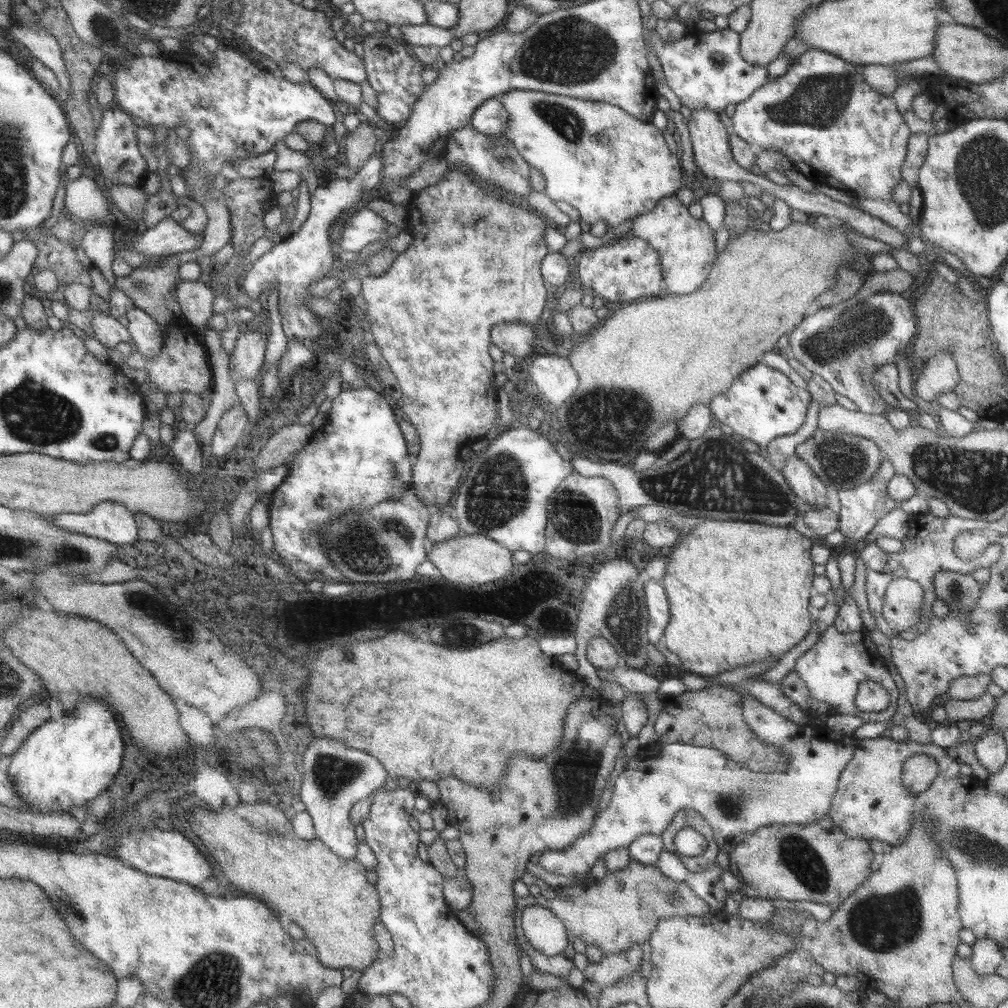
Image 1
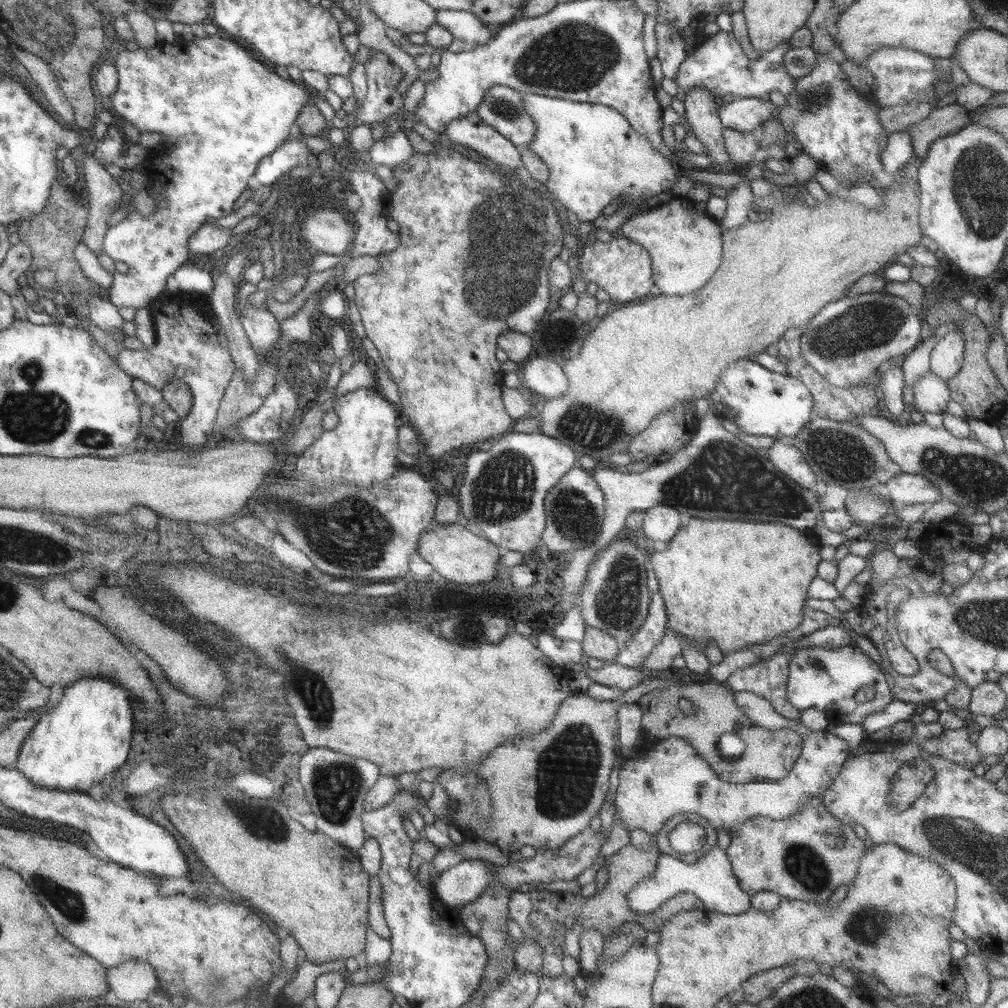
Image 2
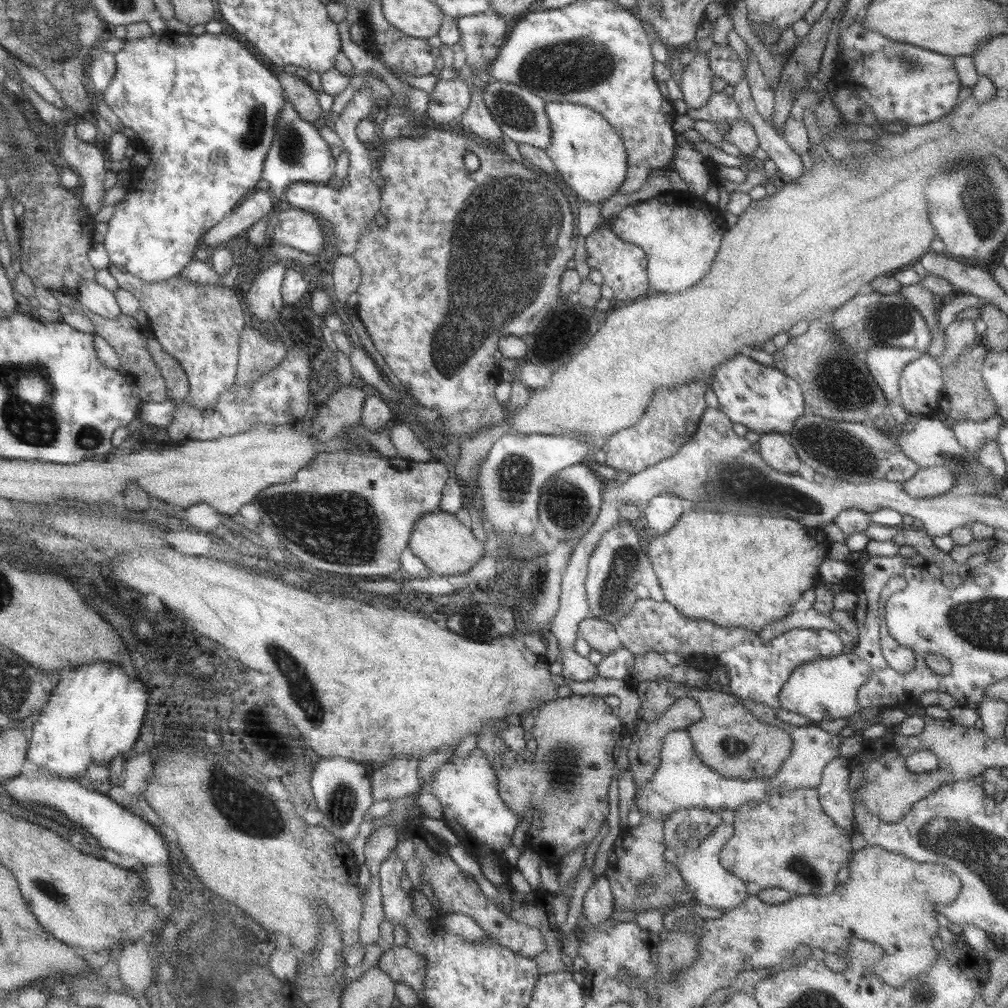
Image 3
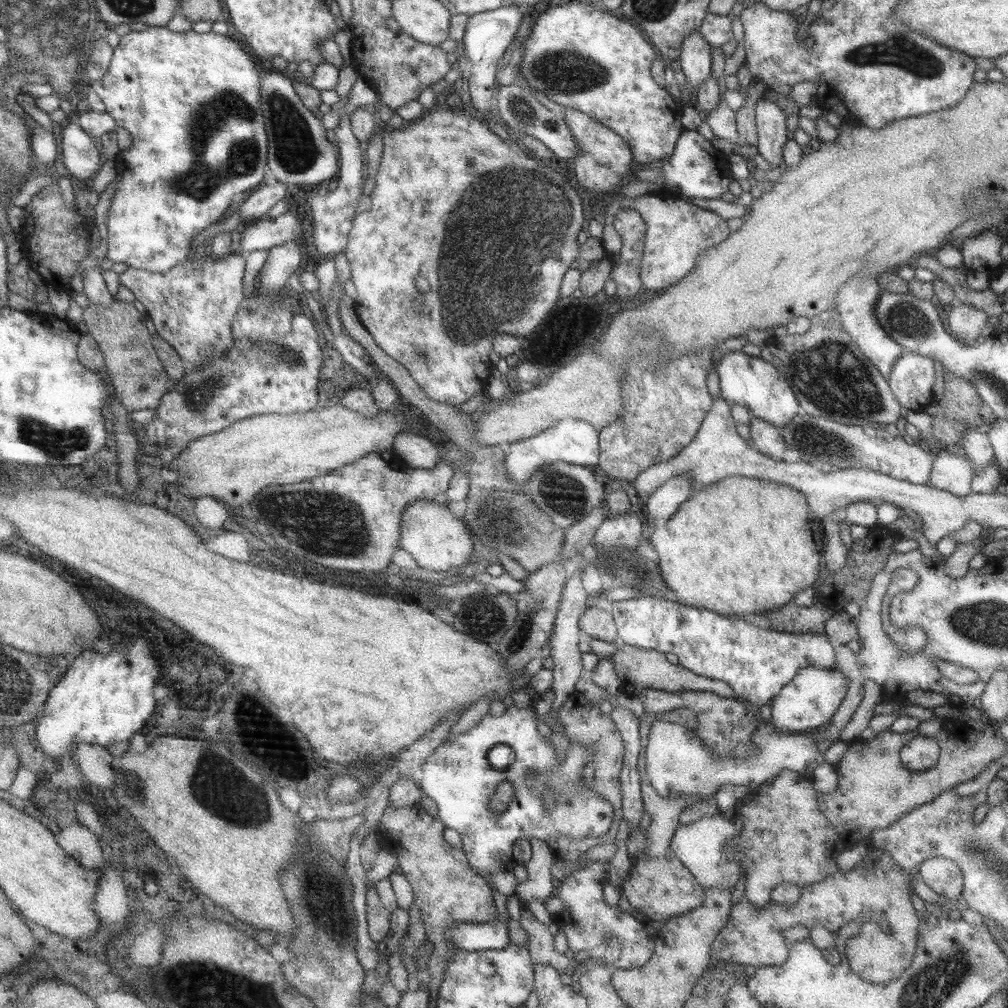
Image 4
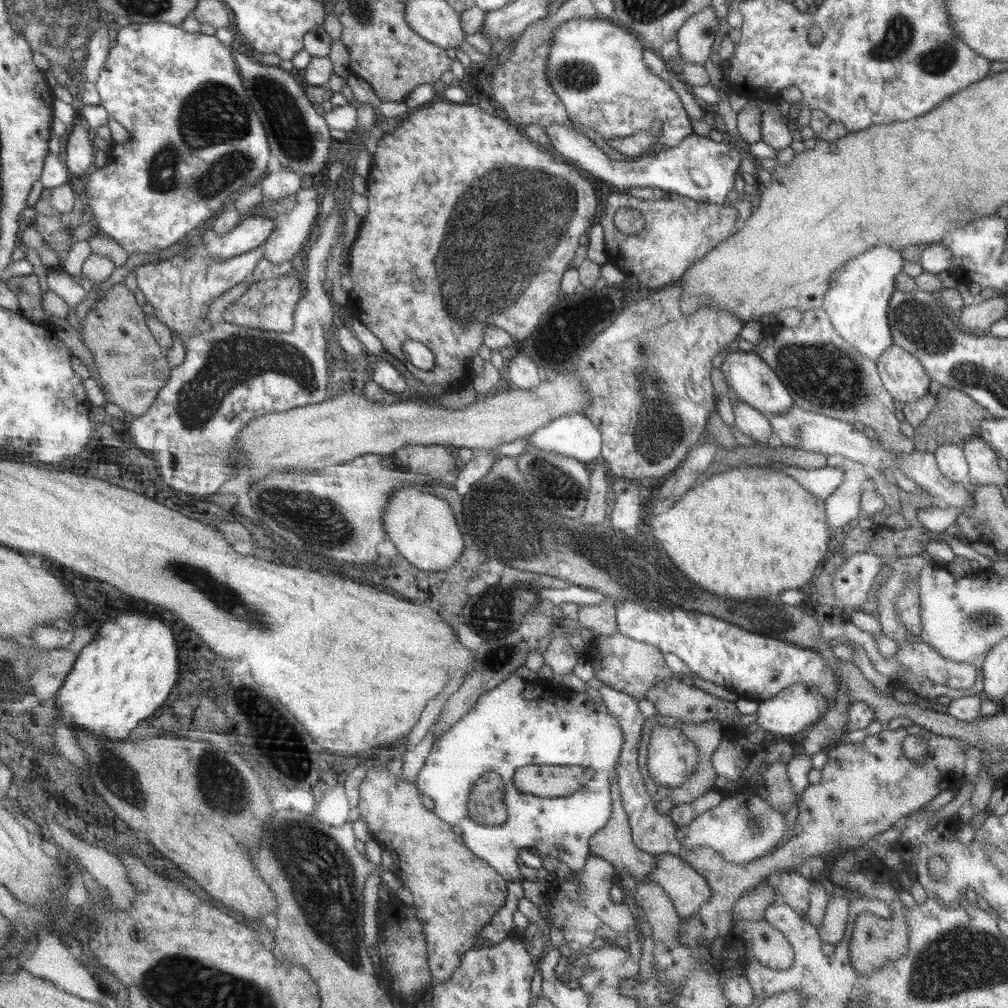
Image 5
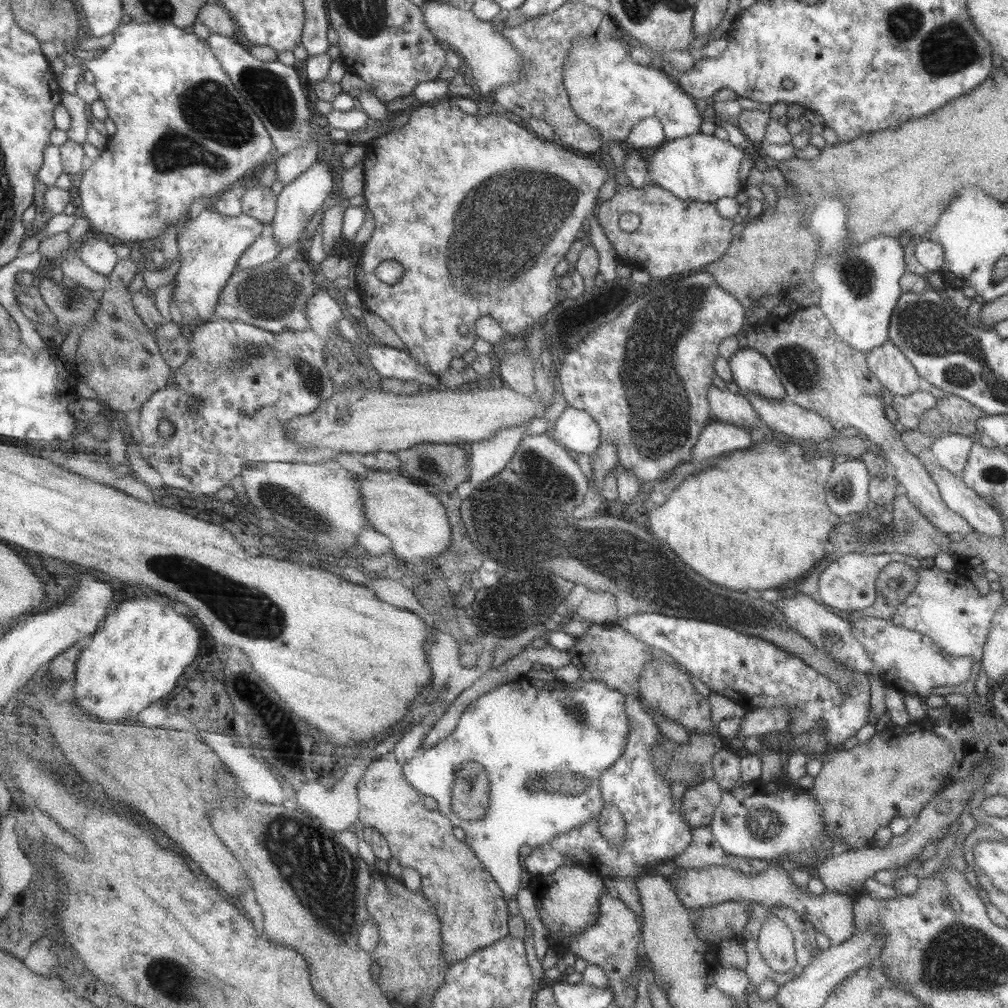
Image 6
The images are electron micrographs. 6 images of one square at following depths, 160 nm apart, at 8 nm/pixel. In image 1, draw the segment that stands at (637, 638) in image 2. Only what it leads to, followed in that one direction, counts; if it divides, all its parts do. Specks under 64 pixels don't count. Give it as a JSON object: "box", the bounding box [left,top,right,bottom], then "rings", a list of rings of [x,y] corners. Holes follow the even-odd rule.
{"box":[643,578,669,645],"rings":[[[644,578],[643,593],[645,593],[645,605],[647,606],[647,640],[649,644],[654,645],[655,642],[663,642],[663,632],[669,620],[669,606],[666,594],[659,580]]]}

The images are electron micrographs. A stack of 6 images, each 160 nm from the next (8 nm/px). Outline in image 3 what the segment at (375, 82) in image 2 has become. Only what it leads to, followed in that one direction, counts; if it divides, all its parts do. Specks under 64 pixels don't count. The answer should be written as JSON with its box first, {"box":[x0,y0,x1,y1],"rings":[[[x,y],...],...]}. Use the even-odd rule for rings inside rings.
{"box":[277,90,380,255],"rings":[[[357,90],[341,114],[333,119],[333,131],[342,140],[341,144],[349,154],[349,165],[347,167],[347,188],[340,186],[332,188],[325,183],[293,183],[290,184],[277,197],[286,200],[291,207],[297,207],[313,213],[317,220],[329,222],[335,236],[335,248],[340,255],[350,255],[360,239],[365,227],[370,227],[375,221],[375,212],[379,210],[380,188],[373,183],[376,168],[374,154],[366,146],[363,146],[356,138],[355,128],[363,118],[372,118],[371,110],[378,107],[380,103],[374,103],[367,98],[367,90]]]}

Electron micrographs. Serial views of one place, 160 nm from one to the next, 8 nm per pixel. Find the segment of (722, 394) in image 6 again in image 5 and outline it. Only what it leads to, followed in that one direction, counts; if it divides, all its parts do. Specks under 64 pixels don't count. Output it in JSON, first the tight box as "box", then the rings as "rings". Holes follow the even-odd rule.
{"box":[732,399,772,445],"rings":[[[737,399],[737,403],[732,405],[735,427],[741,431],[745,436],[749,436],[752,440],[759,443],[759,445],[767,444],[767,440],[771,438],[772,428],[768,418],[765,418],[758,410],[751,408],[748,404]]]}

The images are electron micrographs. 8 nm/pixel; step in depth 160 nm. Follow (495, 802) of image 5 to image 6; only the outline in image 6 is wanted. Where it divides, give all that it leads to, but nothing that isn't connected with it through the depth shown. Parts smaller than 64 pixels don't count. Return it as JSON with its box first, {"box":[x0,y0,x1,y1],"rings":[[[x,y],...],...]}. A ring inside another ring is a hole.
{"box":[451,762,489,821],"rings":[[[464,762],[452,784],[451,810],[466,821],[484,817],[489,800],[489,781],[477,762]]]}

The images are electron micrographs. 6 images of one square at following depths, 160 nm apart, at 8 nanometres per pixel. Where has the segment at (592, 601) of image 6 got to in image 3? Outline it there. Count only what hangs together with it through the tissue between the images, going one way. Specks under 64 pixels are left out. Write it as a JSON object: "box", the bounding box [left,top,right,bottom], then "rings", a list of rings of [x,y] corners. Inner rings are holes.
{"box":[578,615,623,655],"rings":[[[590,615],[578,622],[578,635],[591,649],[604,655],[623,646],[612,624]]]}

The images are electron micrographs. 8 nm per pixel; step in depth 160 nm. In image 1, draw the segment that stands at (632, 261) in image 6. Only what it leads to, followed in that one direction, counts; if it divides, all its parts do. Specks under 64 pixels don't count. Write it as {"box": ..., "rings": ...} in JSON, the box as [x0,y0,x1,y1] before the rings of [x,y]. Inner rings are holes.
{"box":[628,195,717,294],"rings":[[[675,195],[663,197],[646,214],[637,216],[628,234],[644,240],[659,257],[662,279],[667,290],[673,294],[691,294],[710,274],[717,251],[714,245],[714,234],[702,220],[696,220],[687,212]]]}

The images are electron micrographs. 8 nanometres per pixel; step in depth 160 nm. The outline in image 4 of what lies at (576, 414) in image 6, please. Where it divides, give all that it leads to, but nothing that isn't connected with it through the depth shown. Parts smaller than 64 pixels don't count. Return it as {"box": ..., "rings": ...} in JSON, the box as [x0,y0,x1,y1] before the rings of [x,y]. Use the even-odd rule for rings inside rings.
{"box":[501,418,598,488],"rings":[[[574,418],[560,420],[541,434],[512,442],[501,448],[501,451],[504,451],[503,466],[506,476],[513,484],[522,485],[525,488],[527,488],[531,475],[538,468],[552,462],[561,460],[567,462],[567,464],[597,466],[598,450],[598,432],[587,422]]]}

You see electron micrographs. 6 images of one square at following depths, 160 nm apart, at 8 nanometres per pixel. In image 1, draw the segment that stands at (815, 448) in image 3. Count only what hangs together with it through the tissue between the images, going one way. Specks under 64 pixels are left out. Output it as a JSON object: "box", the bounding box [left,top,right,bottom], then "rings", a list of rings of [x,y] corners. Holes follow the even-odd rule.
{"box":[795,429,884,490],"rings":[[[818,429],[797,447],[795,454],[823,484],[833,486],[836,490],[852,489],[861,483],[867,484],[869,477],[875,474],[884,460],[879,447],[865,437]]]}

